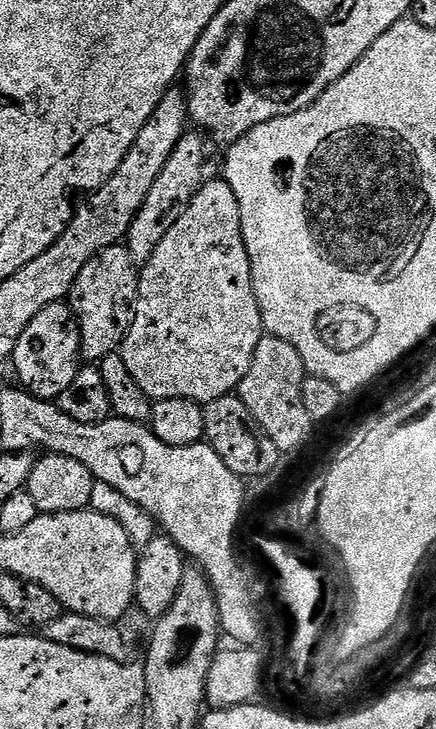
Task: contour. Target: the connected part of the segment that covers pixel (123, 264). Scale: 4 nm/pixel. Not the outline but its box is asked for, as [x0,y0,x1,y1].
[70,246,139,362]

